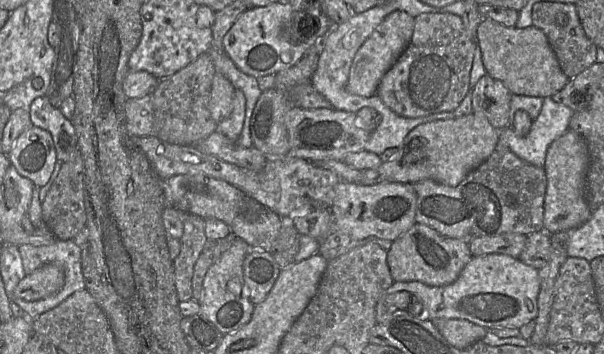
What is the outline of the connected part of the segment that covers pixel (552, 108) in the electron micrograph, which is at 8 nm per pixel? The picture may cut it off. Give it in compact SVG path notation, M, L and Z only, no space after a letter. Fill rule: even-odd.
M545 97L541 111L532 121L526 136L519 136L513 126L499 131L509 149L523 161L536 167L544 168L546 155L551 143L569 129L569 122L574 111L555 102L552 97Z

